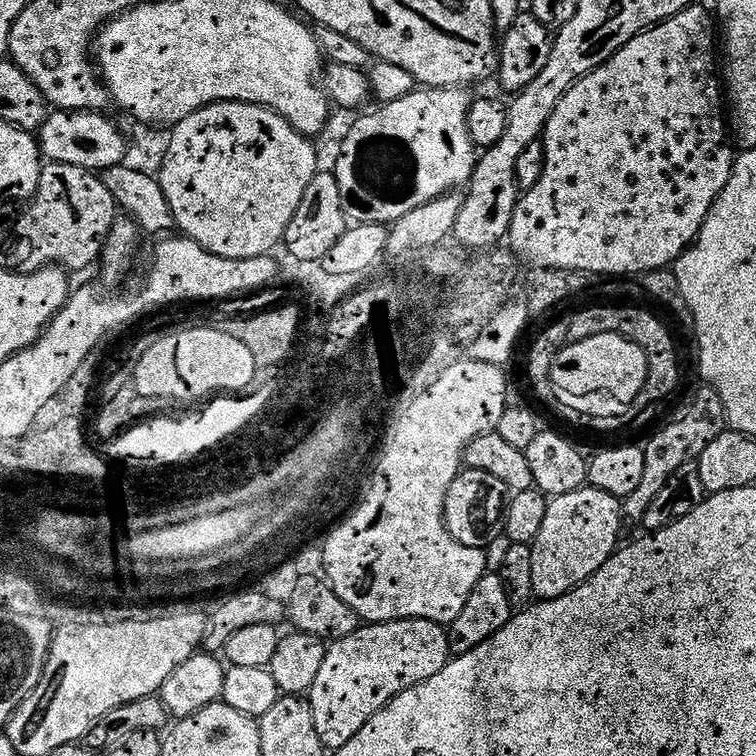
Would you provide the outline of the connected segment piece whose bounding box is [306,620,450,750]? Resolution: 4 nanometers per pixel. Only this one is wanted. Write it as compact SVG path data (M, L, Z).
M392 620L389 624L361 627L356 635L329 643L327 649L322 670L318 670L318 678L314 678L306 699L312 706L318 738L325 749L335 750L346 746L372 715L387 706L395 696L442 671L450 659L450 636L441 625L429 620Z

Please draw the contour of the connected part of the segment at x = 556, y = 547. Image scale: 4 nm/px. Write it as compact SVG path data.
M585 486L577 492L555 497L546 510L546 522L538 538L530 545L532 549L532 590L541 601L557 600L585 584L607 560L617 551L616 535L620 532L621 497L611 496L602 490Z

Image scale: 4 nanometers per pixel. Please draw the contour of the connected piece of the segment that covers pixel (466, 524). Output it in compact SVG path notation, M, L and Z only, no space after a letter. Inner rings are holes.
M477 468L461 471L445 500L445 524L452 537L458 542L462 542L462 546L485 550L491 549L491 544L499 536L503 537L505 535L504 520L508 516L509 499L510 493L506 482L502 482L502 478L494 478L494 474L486 474Z

